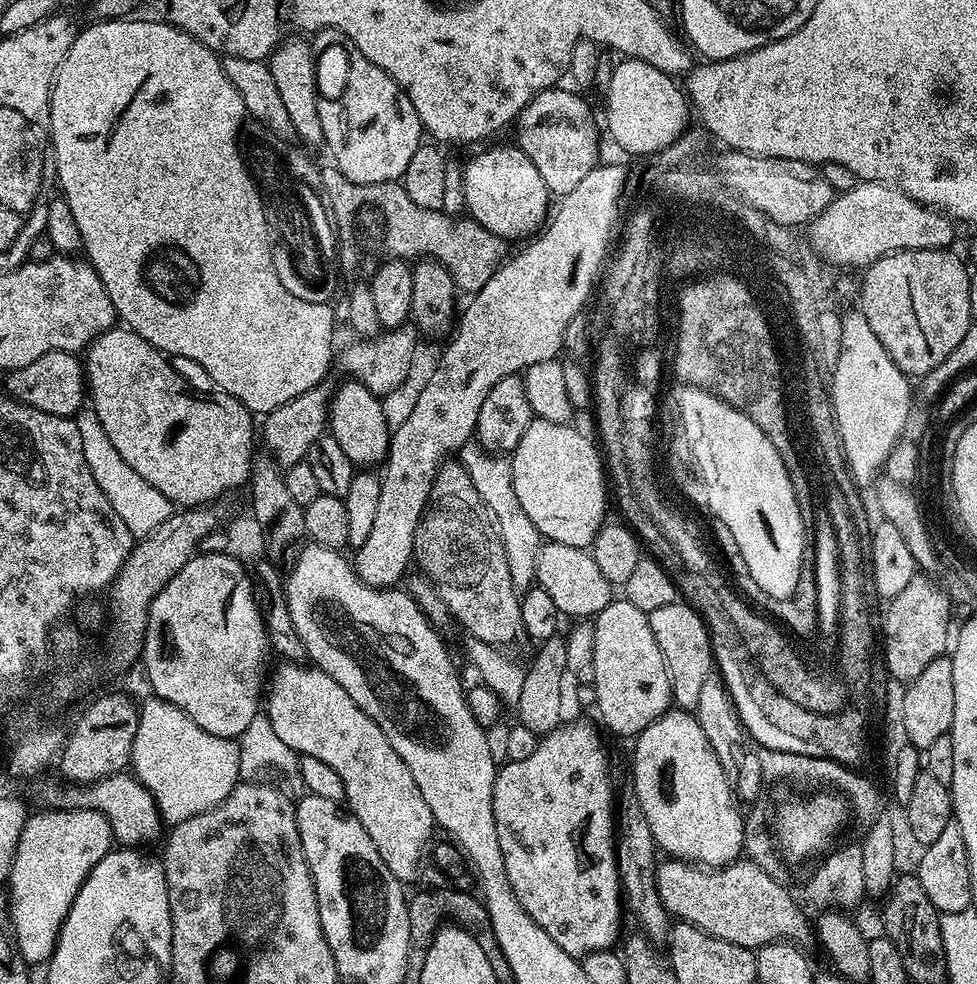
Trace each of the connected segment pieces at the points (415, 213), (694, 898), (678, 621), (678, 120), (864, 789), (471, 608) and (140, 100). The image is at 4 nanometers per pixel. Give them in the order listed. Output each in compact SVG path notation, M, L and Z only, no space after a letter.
M335 166L319 169L318 175L322 178L324 187L323 197L329 200L329 208L334 212L334 231L338 249L338 264L348 272L365 272L371 274L386 260L408 260L415 258L431 258L439 262L452 276L453 282L461 293L475 294L490 282L496 269L504 263L505 237L495 236L486 230L477 220L471 218L457 218L448 216L443 211L422 210L406 194L403 183L391 180L390 182L350 182L346 174L342 174Z
M664 858L656 864L656 885L669 917L685 924L692 924L704 931L705 937L724 944L755 950L773 942L801 942L810 936L810 920L804 917L796 900L783 888L781 881L765 870L759 869L747 858L737 858L722 868L705 868L686 860Z
M687 602L662 606L648 613L648 621L650 630L654 630L654 642L658 642L658 650L662 650L662 662L666 662L666 674L670 678L675 707L680 710L695 709L703 683L714 672L712 638L708 625Z
M621 59L615 65L606 89L608 132L624 152L632 156L655 157L670 146L689 127L690 105L675 79L641 60Z
M740 720L736 724L736 730L738 730L738 744L740 747L738 758L732 764L732 770L728 766L723 766L723 770L729 776L734 777L734 790L739 799L753 800L758 798L763 791L761 790L762 782L772 782L780 778L800 786L812 788L810 790L817 789L816 786L820 784L831 783L852 805L853 813L855 810L858 819L864 820L863 822L870 822L875 819L876 810L873 810L873 808L879 802L880 796L871 780L860 774L861 771L832 759L814 758L813 755L790 754L789 751L778 751L770 747L764 747L749 735Z
M459 462L441 464L428 504L424 508L424 517L414 538L414 560L421 564L423 575L442 594L442 602L450 610L453 621L461 624L471 639L481 640L487 644L508 646L511 640L525 639L522 626L522 610L520 596L510 578L510 566L506 562L506 550L496 531L492 514L482 502L478 490L474 490L474 482L470 482L470 474Z
M125 18L96 20L89 28L81 27L77 31L52 81L52 105L48 122L50 152L54 157L54 168L56 164L60 188L64 191L61 192L62 199L70 206L74 222L78 222L78 234L82 234L84 243L83 255L96 271L102 286L106 286L106 294L110 294L110 302L119 323L134 334L146 338L146 342L153 344L159 352L172 358L181 356L197 364L216 383L213 385L219 391L235 400L241 400L249 412L267 414L325 383L324 375L328 367L334 364L332 331L336 328L336 320L332 317L331 303L302 302L302 298L294 298L294 294L282 286L282 278L272 259L270 229L264 217L264 200L252 181L252 174L248 171L242 152L240 156L240 144L236 141L243 120L246 120L244 103L240 92L230 86L230 78L226 78L221 57L180 28L143 18Z

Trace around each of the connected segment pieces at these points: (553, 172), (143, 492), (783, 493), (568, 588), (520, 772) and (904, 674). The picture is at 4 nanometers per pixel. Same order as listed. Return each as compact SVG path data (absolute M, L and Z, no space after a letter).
M560 86L541 87L540 93L525 106L514 121L515 143L534 162L549 193L559 198L570 194L590 170L594 170L600 156L600 132L596 120L579 91Z
M81 410L76 413L78 434L82 434L82 454L86 454L86 466L90 466L90 474L94 474L94 482L106 494L110 506L114 506L114 514L126 522L126 530L132 532L133 537L143 538L149 536L166 518L174 515L174 506L162 494L162 490L154 490L146 478L141 478L138 473L114 450L110 438L106 438L106 430L102 430L102 422L90 410Z
M694 385L678 388L683 491L693 505L701 504L712 520L721 520L730 528L746 570L768 597L792 596L800 568L806 563L806 521L800 516L794 488L778 450L747 413Z
M541 543L535 583L550 594L554 606L558 606L565 617L594 618L614 599L614 586L604 577L602 570L598 570L598 562L594 562L591 551L565 544Z
M576 720L573 724L569 722L561 723L560 727L555 728L553 732L548 733L547 736L541 736L537 739L536 749L534 754L529 754L526 758L518 758L517 760L508 760L507 763L497 771L496 781L494 782L494 794L492 801L494 802L494 822L498 826L498 842L502 846L502 858L506 862L506 878L510 878L510 886L514 890L514 894L518 898L518 902L522 902L522 910L526 910L526 914L530 914L530 918L534 918L534 922L538 922L538 926L542 926L542 930L546 930L546 934L550 934L550 938L554 938L554 942L558 942L558 946L562 946L562 950L566 950L566 954L583 958L590 955L592 952L607 952L613 947L612 944L621 939L622 931L620 932L620 908L622 912L622 889L620 886L620 871L617 868L616 847L618 841L618 828L614 823L614 816L612 820L612 768L608 765L608 752L604 749L604 740L600 737L601 729L595 728L592 724L587 724L584 720Z
M917 574L910 578L902 594L887 601L885 608L888 609L884 612L884 664L894 679L907 686L930 662L934 662L934 658L945 655L949 647L948 596L932 578Z

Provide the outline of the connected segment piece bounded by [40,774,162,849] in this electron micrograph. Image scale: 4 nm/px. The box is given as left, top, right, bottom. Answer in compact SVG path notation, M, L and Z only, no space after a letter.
M135 775L107 776L96 781L95 784L83 786L69 786L64 782L59 783L48 784L41 790L41 798L48 803L45 805L56 810L89 808L95 812L100 812L108 823L108 828L112 832L112 839L117 845L139 849L141 846L148 846L144 844L150 843L151 840L159 838L162 821L160 811L156 808L156 799L152 797L150 790L146 790L144 781Z

